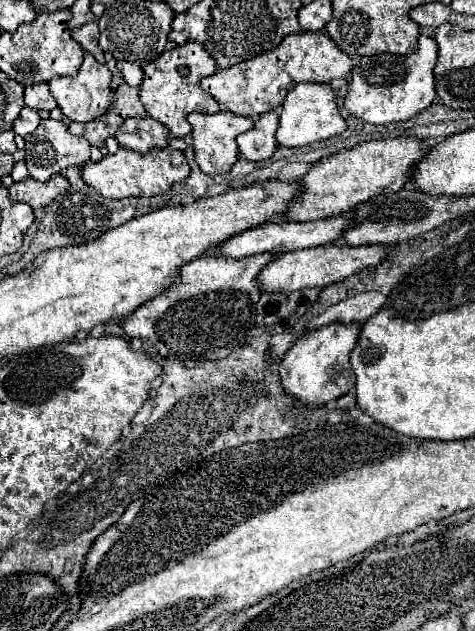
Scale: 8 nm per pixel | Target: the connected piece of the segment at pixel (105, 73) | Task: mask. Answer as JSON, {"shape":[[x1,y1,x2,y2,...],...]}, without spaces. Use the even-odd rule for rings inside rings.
{"shape":[[84,56,84,62,82,66,78,68,78,74,76,76,58,76,58,78,52,78,48,82,50,86,50,92,54,94,60,110,64,112,66,118,74,120,74,122,92,122,96,120,98,116,102,116,114,102,114,92,110,90,110,70,96,62,94,56]]}

